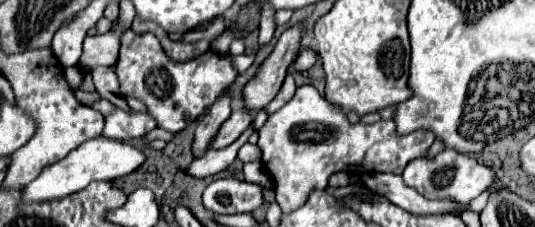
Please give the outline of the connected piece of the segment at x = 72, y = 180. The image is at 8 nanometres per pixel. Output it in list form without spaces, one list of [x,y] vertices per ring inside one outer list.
[[[96,137],[96,139],[90,139],[90,141],[82,143],[74,151],[70,151],[62,161],[46,167],[44,173],[40,173],[32,183],[28,183],[22,189],[22,197],[28,203],[62,199],[66,195],[82,191],[92,181],[112,181],[112,179],[124,177],[124,175],[136,171],[144,163],[144,159],[146,159],[144,153],[130,143],[114,141],[114,139],[106,139],[106,137]]]

